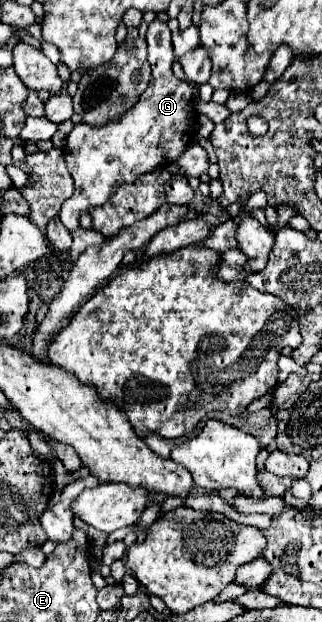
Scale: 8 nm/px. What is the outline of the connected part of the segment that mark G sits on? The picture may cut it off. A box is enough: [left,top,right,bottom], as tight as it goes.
[60,18,196,230]

